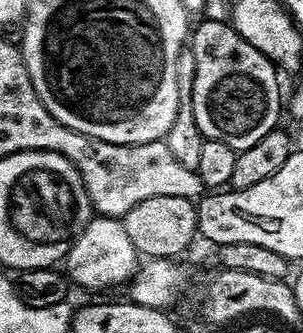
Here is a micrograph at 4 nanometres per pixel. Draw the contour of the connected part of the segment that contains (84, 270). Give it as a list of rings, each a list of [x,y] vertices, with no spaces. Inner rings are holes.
[[[91,216],[88,224],[78,232],[64,258],[64,269],[69,280],[86,289],[110,289],[113,285],[125,286],[140,264],[140,255],[128,239],[121,220],[116,217]]]

